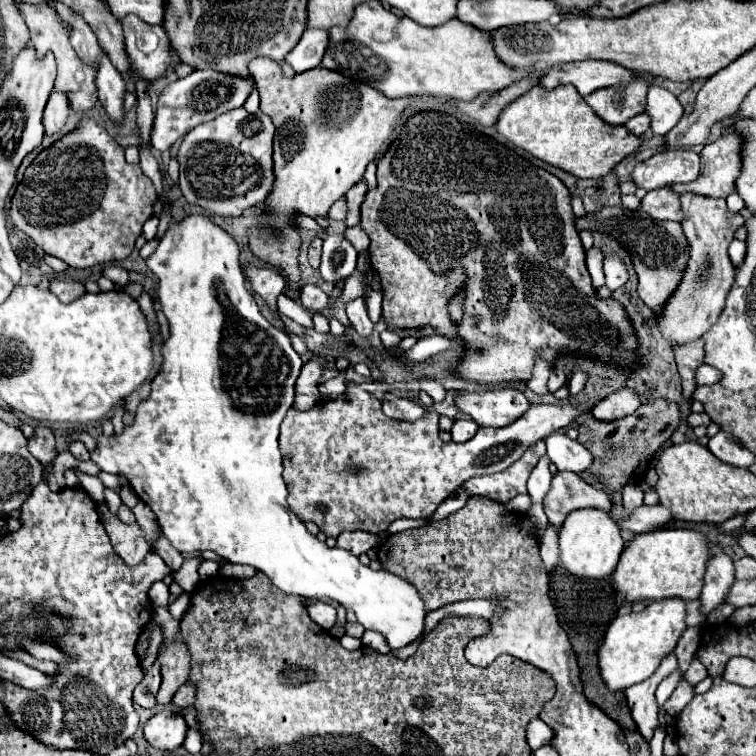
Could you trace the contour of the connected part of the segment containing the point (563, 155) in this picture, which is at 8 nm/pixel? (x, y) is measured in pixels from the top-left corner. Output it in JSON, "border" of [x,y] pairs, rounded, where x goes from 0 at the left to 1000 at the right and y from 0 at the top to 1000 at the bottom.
{"border":[[[755,111],[737,114],[731,119],[705,114],[700,122],[668,140],[655,161],[655,172],[676,190],[763,235],[803,233],[848,190],[848,185],[832,177],[824,167],[800,167],[800,161],[779,146],[763,116]]]}

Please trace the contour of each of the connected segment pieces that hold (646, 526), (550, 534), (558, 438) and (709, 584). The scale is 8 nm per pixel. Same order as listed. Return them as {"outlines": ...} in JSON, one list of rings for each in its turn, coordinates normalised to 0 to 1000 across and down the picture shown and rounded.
{"outlines":[[[[848,669],[848,675],[840,675],[832,688],[824,690],[824,696],[840,706],[845,704],[858,704],[858,701],[866,701],[877,693],[882,693],[890,683],[885,680],[885,675],[880,675],[877,669]]],[[[725,690],[714,722],[714,735],[725,757],[739,746],[738,702]]],[[[734,571],[721,583],[724,602],[739,622],[769,624],[782,616],[782,601],[763,582],[755,582],[745,571]]],[[[943,720],[943,738],[938,741],[933,757],[933,775],[925,788],[925,812],[938,815],[943,804],[959,799],[970,770],[972,770],[970,741],[948,720]]]]}

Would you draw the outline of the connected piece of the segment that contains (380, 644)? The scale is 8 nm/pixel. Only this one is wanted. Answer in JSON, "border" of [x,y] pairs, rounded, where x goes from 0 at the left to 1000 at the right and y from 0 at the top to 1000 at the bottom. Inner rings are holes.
{"border":[[[483,836],[480,839],[480,844],[478,844],[478,849],[480,849],[480,854],[488,854],[488,857],[493,857],[493,860],[499,860],[499,862],[504,862],[504,865],[512,865],[512,862],[517,862],[517,857],[515,857],[515,852],[504,844],[504,839],[499,839],[499,836]]]}

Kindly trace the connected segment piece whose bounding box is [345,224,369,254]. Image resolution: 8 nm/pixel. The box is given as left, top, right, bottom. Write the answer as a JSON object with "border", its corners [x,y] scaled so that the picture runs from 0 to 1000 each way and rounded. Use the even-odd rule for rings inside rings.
{"border":[[[472,296],[472,299],[467,299],[467,302],[459,302],[459,304],[456,304],[456,315],[462,315],[462,317],[467,320],[467,325],[472,325],[472,333],[475,333],[475,336],[488,328],[488,312],[480,307],[478,296]]]}

